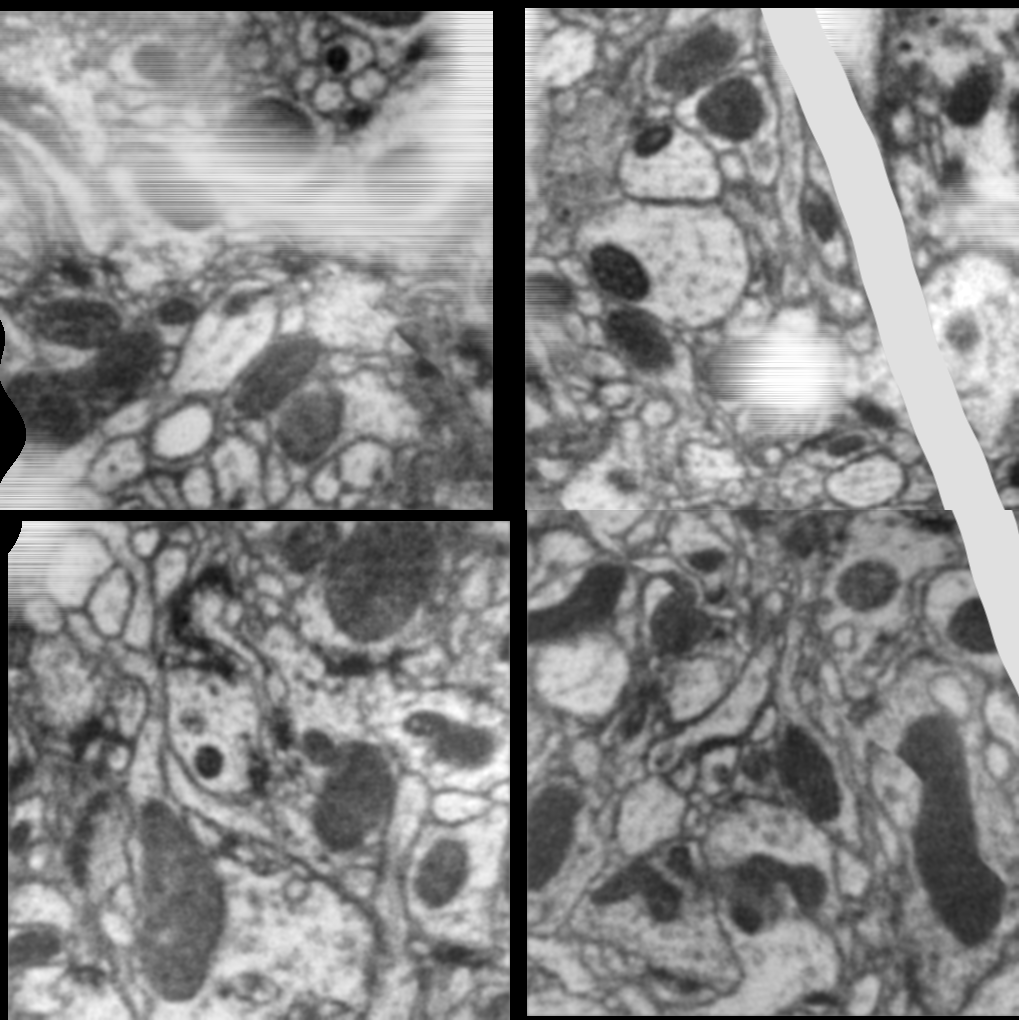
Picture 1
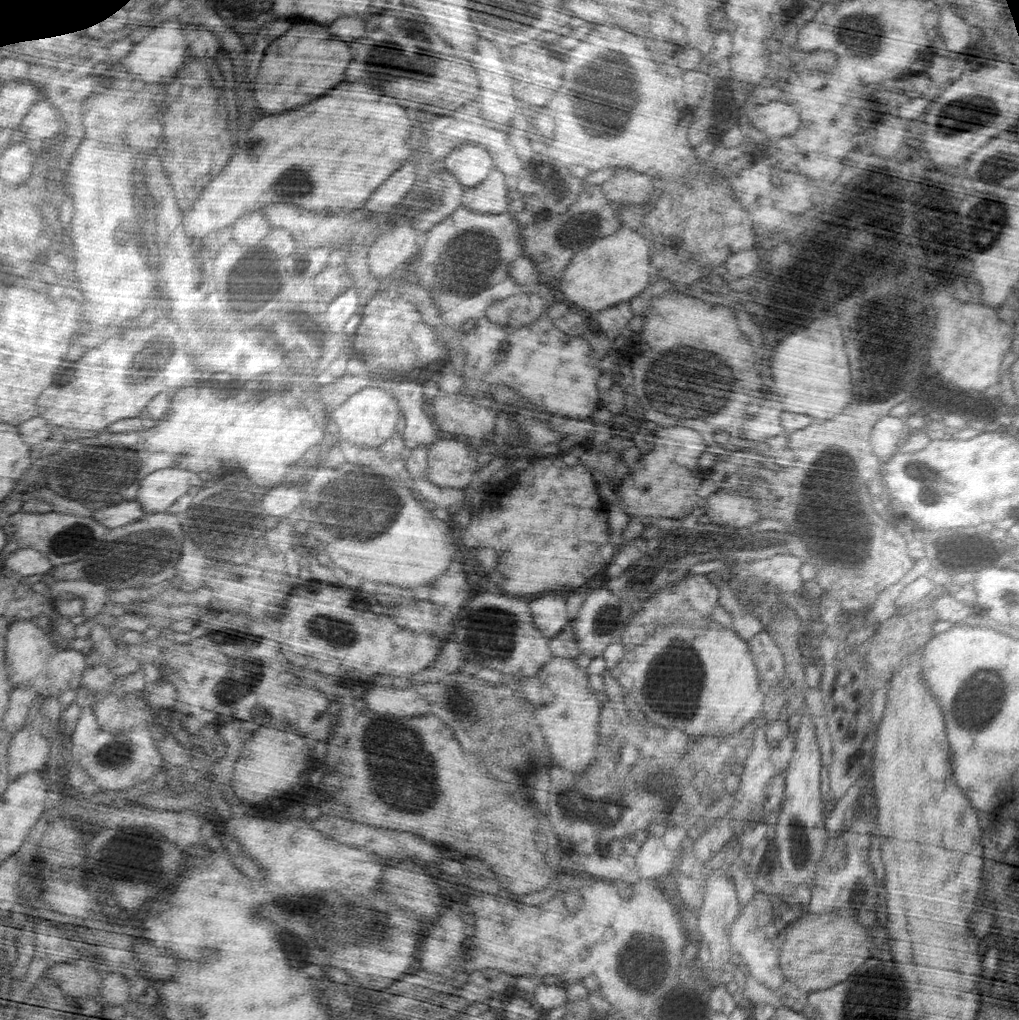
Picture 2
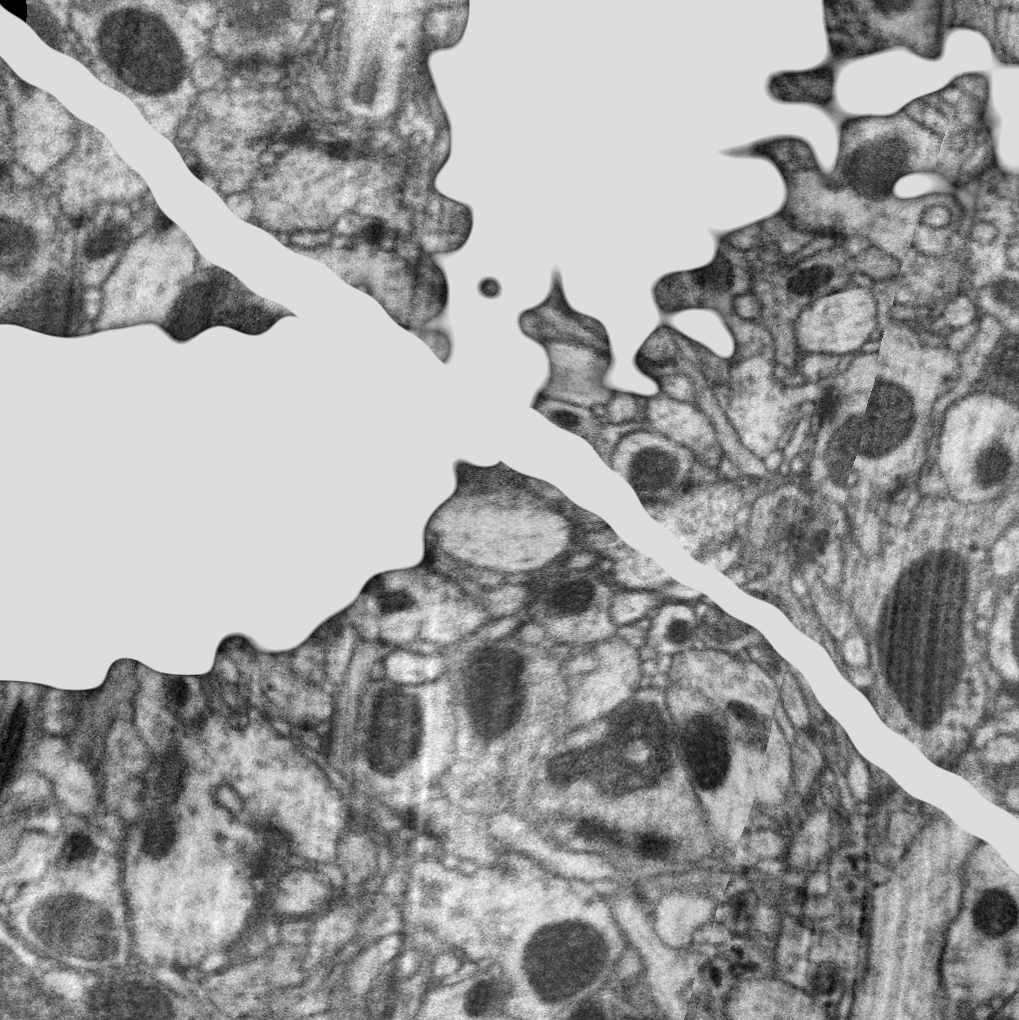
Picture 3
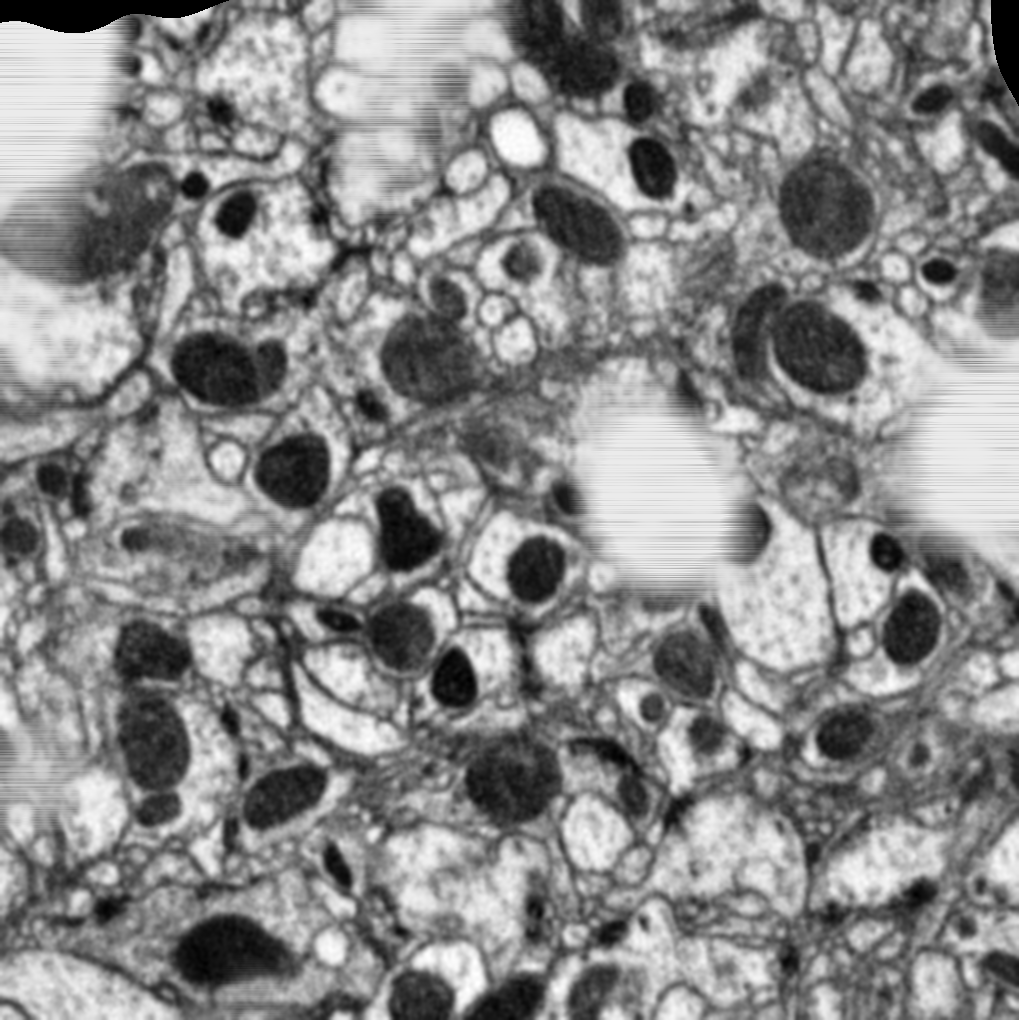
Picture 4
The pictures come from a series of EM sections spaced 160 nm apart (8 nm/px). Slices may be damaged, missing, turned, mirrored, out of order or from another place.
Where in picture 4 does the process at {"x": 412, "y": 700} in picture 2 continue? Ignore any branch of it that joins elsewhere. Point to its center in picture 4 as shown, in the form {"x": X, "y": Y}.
{"x": 226, "y": 460}

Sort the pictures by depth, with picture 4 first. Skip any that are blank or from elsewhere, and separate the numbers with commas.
4, 1, 3, 2

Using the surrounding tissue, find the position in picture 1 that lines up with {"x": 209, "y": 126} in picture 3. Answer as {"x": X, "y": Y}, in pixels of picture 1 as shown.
{"x": 249, "y": 258}

